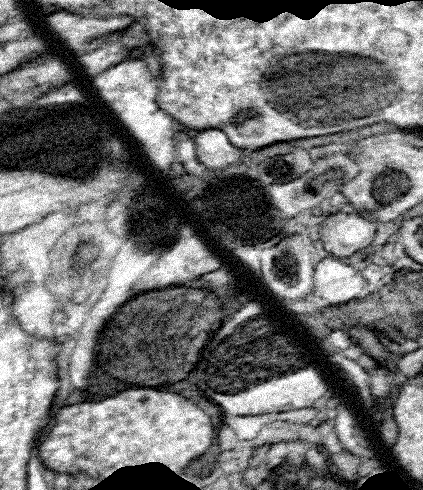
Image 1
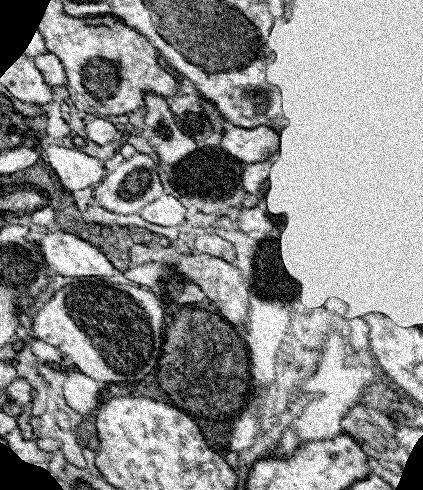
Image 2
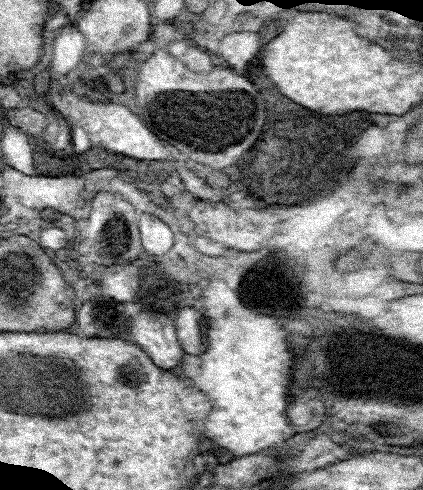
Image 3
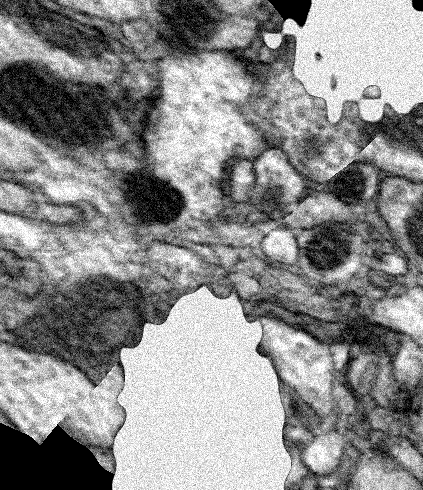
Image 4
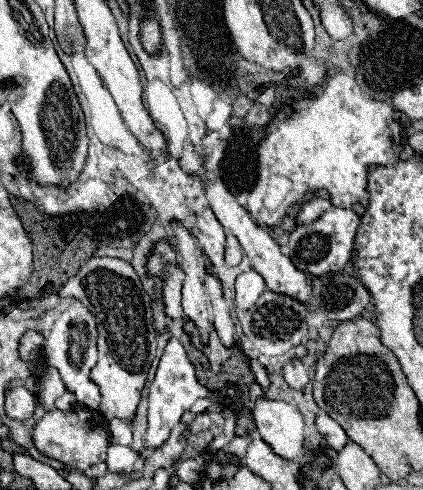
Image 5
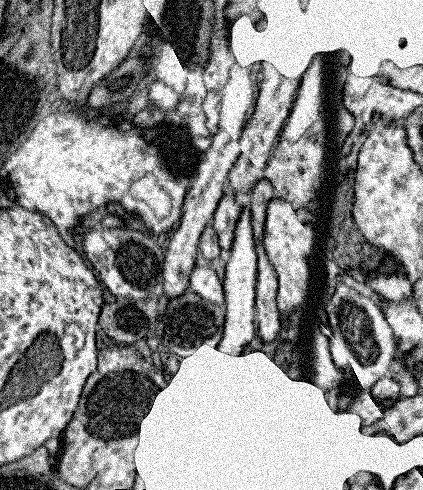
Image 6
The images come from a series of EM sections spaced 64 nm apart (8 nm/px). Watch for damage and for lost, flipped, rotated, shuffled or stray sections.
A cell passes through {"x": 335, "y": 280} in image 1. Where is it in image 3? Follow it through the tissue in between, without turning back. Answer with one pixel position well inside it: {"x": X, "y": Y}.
{"x": 32, "y": 193}

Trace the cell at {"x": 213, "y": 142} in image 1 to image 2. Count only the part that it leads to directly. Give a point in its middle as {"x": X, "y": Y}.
{"x": 256, "y": 143}

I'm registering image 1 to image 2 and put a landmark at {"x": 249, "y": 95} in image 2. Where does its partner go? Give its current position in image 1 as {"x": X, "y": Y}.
{"x": 252, "y": 116}

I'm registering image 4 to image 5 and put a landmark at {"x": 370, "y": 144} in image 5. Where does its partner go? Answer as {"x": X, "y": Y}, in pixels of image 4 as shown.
{"x": 235, "y": 92}

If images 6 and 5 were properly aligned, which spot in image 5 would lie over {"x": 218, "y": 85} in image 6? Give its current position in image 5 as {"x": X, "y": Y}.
{"x": 179, "y": 85}

